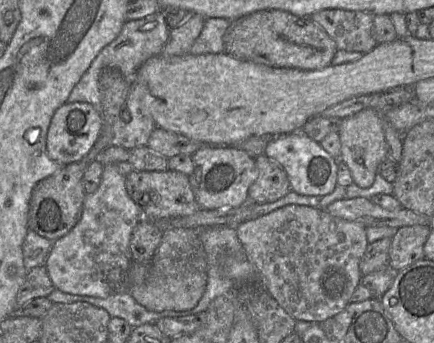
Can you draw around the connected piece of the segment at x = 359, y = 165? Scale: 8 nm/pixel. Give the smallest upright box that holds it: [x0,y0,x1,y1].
[337,108,387,188]

